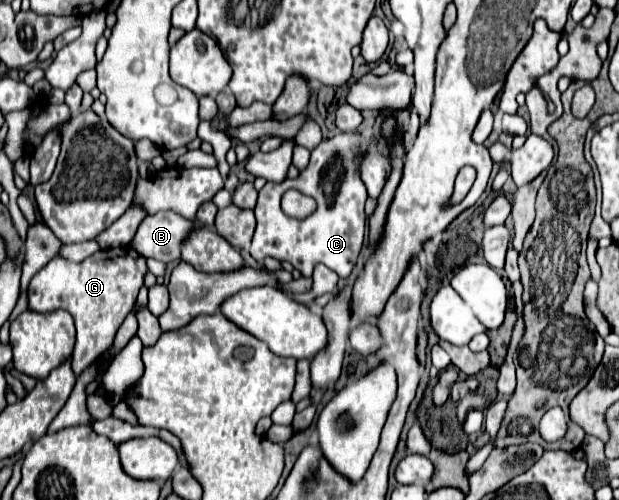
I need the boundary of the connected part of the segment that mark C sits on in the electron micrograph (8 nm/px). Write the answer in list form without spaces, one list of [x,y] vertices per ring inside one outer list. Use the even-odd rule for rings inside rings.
[[[340,133],[330,139],[324,139],[314,151],[310,165],[300,171],[298,179],[284,179],[282,183],[266,183],[260,189],[258,203],[256,203],[256,231],[252,237],[250,245],[250,255],[256,261],[264,261],[266,257],[274,257],[278,261],[290,261],[298,271],[302,271],[304,277],[310,277],[314,267],[318,263],[334,269],[340,277],[348,277],[358,261],[362,243],[364,243],[364,233],[366,233],[366,215],[364,215],[364,203],[366,203],[366,189],[362,189],[360,181],[360,161],[362,155],[368,153],[370,149],[380,149],[372,137],[364,137],[362,133]],[[288,189],[298,189],[300,193],[306,193],[316,201],[316,211],[308,215],[306,219],[292,219],[284,211],[280,211],[280,197]]]

